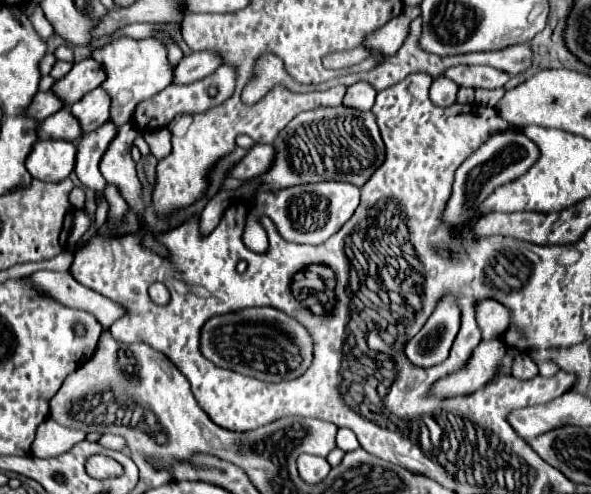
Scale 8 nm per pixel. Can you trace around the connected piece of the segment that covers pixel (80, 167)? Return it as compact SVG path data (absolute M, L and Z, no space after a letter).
M106 121L102 127L98 127L96 131L84 135L78 141L78 151L76 151L76 175L82 181L82 185L94 189L94 191L102 191L106 181L98 169L98 163L102 159L102 155L106 153L110 141L116 137L118 127L112 121Z

